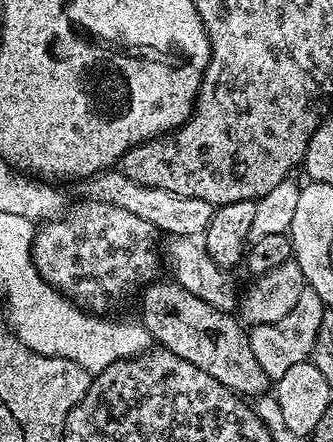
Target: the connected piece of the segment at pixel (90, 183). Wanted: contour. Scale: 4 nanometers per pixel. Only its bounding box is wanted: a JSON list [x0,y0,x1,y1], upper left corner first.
[75,170,214,236]

